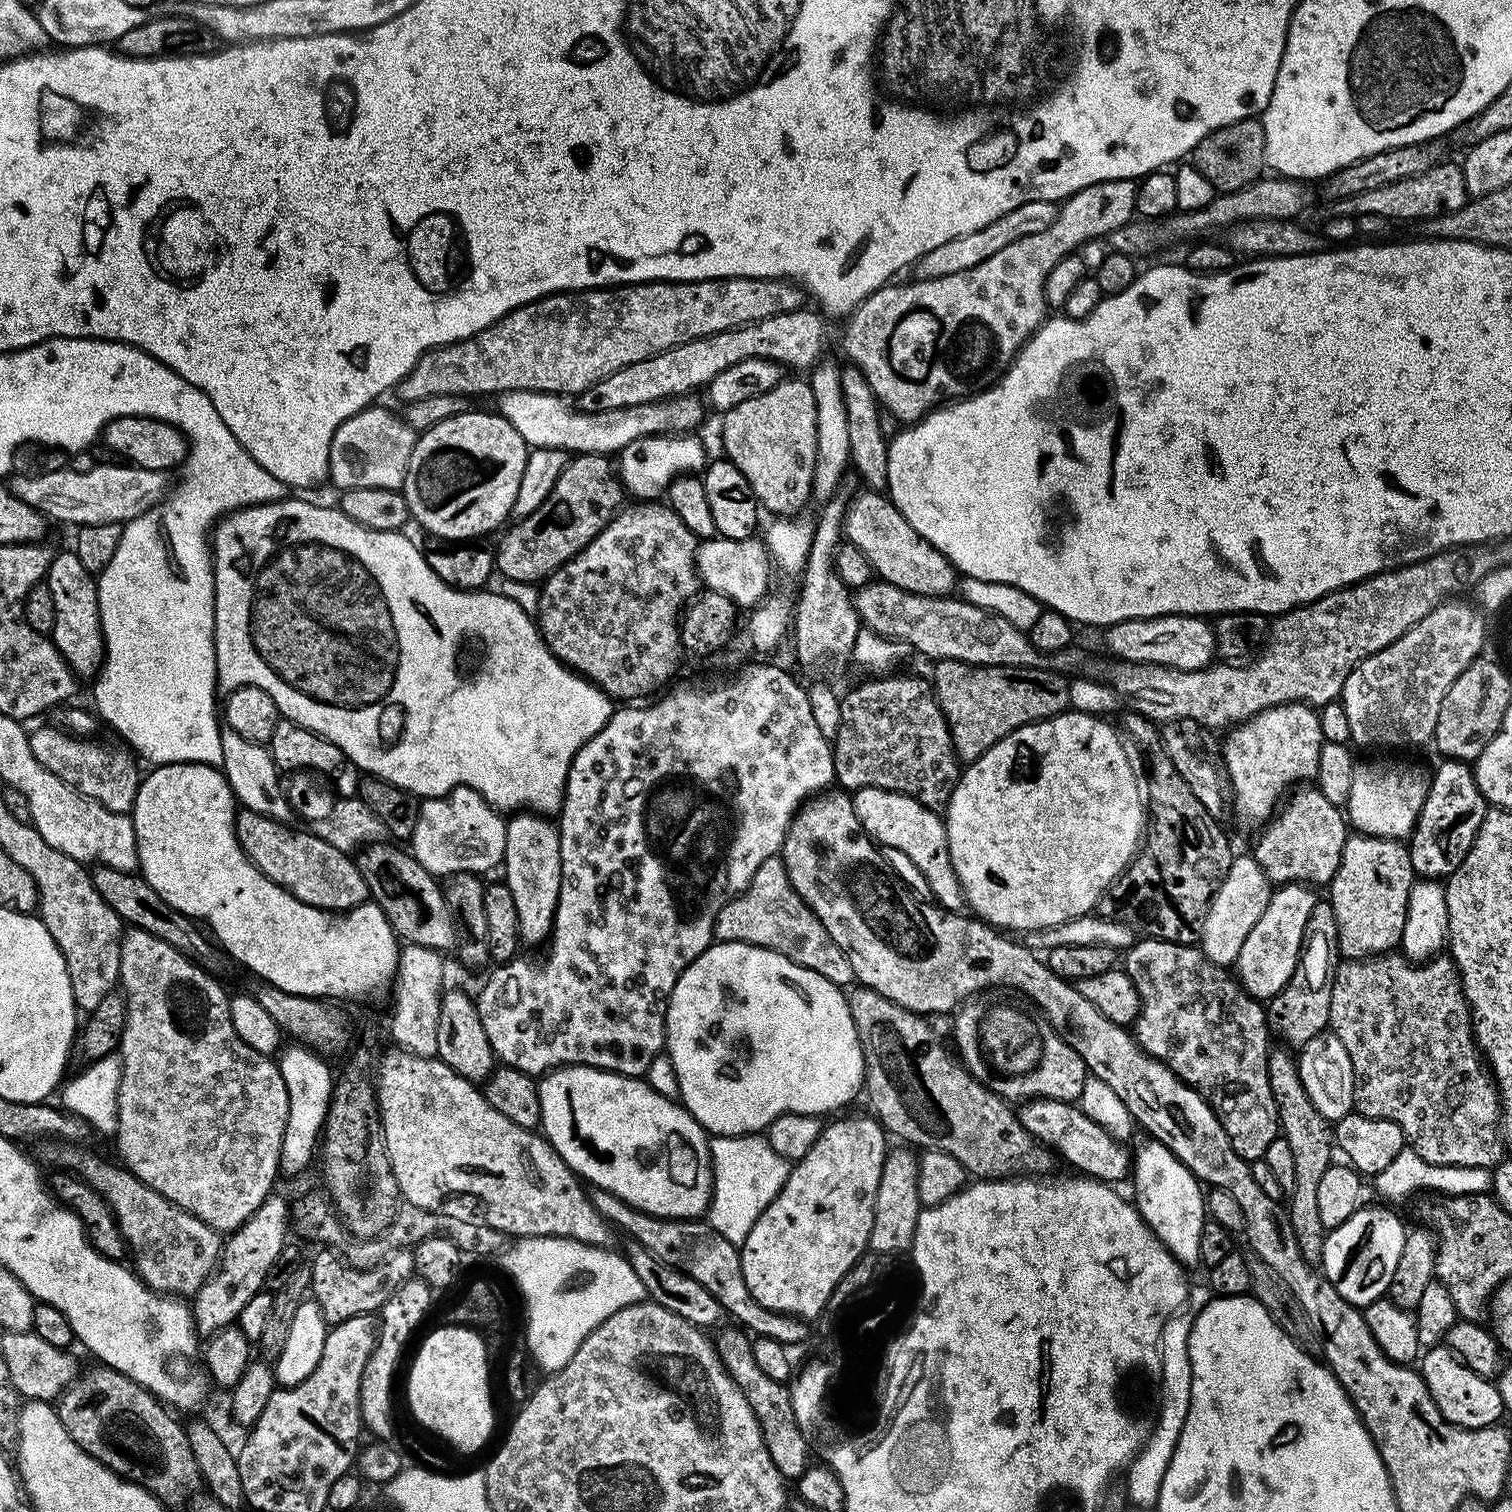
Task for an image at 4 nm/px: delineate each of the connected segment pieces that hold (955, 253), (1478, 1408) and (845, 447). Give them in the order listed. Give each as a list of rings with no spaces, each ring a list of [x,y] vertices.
[[[1050,200],[1025,202],[1023,206],[1018,206],[1018,210],[1010,210],[1010,214],[994,218],[990,226],[982,226],[982,230],[974,230],[974,234],[961,234],[959,238],[950,238],[950,242],[942,242],[942,246],[930,250],[930,254],[916,261],[915,279],[946,278],[946,274],[958,274],[961,270],[970,270],[970,266],[978,266],[978,262],[986,262],[986,258],[991,258],[994,254],[998,254],[998,250],[1010,246],[1010,242],[1018,242],[1018,238],[1027,238],[1030,234],[1046,230],[1046,226],[1054,222],[1057,211],[1057,205]]]
[[[1441,1342],[1433,1344],[1419,1357],[1418,1371],[1434,1398],[1434,1406],[1442,1410],[1442,1418],[1459,1428],[1491,1428],[1501,1423],[1500,1415],[1505,1415],[1502,1397],[1491,1379],[1474,1374]]]
[[[820,362],[811,369],[814,406],[818,410],[818,448],[812,471],[812,500],[823,502],[841,491],[840,479],[850,468],[850,440],[846,423],[846,402],[842,398],[841,369]]]

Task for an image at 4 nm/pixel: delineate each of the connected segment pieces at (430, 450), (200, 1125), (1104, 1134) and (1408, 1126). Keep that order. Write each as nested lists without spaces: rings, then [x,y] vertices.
[[[469,410],[438,422],[430,430],[419,433],[414,454],[410,454],[410,466],[406,466],[406,478],[402,489],[406,498],[408,515],[428,531],[427,535],[442,540],[476,540],[484,538],[505,519],[512,515],[514,498],[518,498],[518,482],[522,482],[522,470],[526,470],[526,458],[530,447],[521,434],[504,416],[491,412]]]
[[[129,927],[120,938],[120,978],[119,987],[122,989],[127,999],[127,1008],[125,1010],[125,1028],[122,1030],[118,1055],[120,1058],[120,1069],[122,1070],[122,1078],[118,1086],[118,1122],[116,1123],[116,1131],[114,1139],[116,1139],[116,1152],[120,1155],[119,1163],[128,1171],[133,1172],[146,1186],[150,1186],[154,1190],[158,1190],[158,1194],[162,1194],[162,1198],[166,1198],[170,1202],[174,1202],[182,1210],[186,1210],[190,1214],[194,1214],[202,1222],[206,1222],[211,1228],[215,1228],[221,1234],[231,1234],[240,1228],[252,1217],[254,1210],[258,1210],[258,1206],[262,1206],[262,1202],[267,1196],[273,1195],[274,1188],[272,1183],[275,1182],[276,1176],[281,1175],[280,1171],[280,1155],[282,1154],[282,1138],[286,1134],[286,1126],[288,1125],[288,1095],[286,1094],[286,1082],[282,1082],[282,1074],[280,1073],[279,1063],[272,1056],[263,1056],[258,1050],[254,1050],[246,1042],[242,1042],[242,1038],[238,1038],[238,1034],[232,1025],[230,1018],[230,996],[224,993],[224,988],[216,980],[217,977],[213,973],[205,972],[199,964],[188,959],[183,952],[179,952],[174,946],[170,946],[170,942],[162,942],[162,938],[154,938],[154,934],[150,934],[141,928]]]
[[[1039,1098],[1021,1103],[1018,1115],[1022,1126],[1030,1130],[1045,1146],[1052,1149],[1068,1164],[1073,1164],[1077,1173],[1101,1182],[1116,1182],[1129,1175],[1130,1152],[1125,1145],[1115,1140],[1098,1122],[1094,1122],[1075,1103],[1066,1100],[1041,1100]]]
[[[1377,954],[1369,956],[1362,960],[1345,959],[1343,962],[1337,963],[1336,976],[1332,980],[1332,989],[1330,990],[1330,1018],[1328,1019],[1330,1031],[1335,1034],[1342,1042],[1342,1046],[1346,1046],[1346,1054],[1350,1054],[1350,1066],[1354,1066],[1354,1108],[1355,1111],[1361,1112],[1364,1116],[1373,1116],[1374,1118],[1386,1118],[1393,1120],[1402,1130],[1404,1142],[1407,1147],[1414,1150],[1414,1154],[1418,1154],[1418,1158],[1422,1158],[1426,1162],[1430,1162],[1434,1166],[1474,1166],[1475,1168],[1495,1169],[1501,1160],[1505,1159],[1506,1149],[1504,1141],[1500,1139],[1500,1091],[1496,1088],[1496,1081],[1492,1079],[1492,1073],[1486,1067],[1485,1061],[1482,1059],[1482,1053],[1476,1046],[1476,1037],[1472,1035],[1472,1015],[1468,1009],[1468,1003],[1464,997],[1464,987],[1460,985],[1460,975],[1456,972],[1456,963],[1452,961],[1451,955],[1437,954],[1431,960],[1423,963],[1412,963],[1403,954]]]

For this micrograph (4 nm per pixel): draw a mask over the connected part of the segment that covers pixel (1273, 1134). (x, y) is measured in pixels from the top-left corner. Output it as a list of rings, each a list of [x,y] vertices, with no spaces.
[[[1155,938],[1137,939],[1132,947],[1123,953],[1122,967],[1124,973],[1130,978],[1130,982],[1138,990],[1138,998],[1140,999],[1140,1012],[1136,1015],[1134,1021],[1134,1039],[1136,1043],[1139,1044],[1147,1056],[1152,1056],[1155,1060],[1161,1060],[1163,1064],[1167,1064],[1177,1078],[1186,1084],[1193,1085],[1197,1092],[1206,1097],[1208,1103],[1216,1109],[1216,1114],[1219,1116],[1222,1126],[1234,1146],[1234,1150],[1242,1159],[1249,1162],[1263,1160],[1266,1154],[1266,1146],[1270,1146],[1270,1142],[1274,1142],[1280,1132],[1280,1115],[1276,1113],[1274,1094],[1271,1093],[1270,1078],[1267,1074],[1268,1054],[1270,1051],[1270,1044],[1268,1044],[1270,1025],[1265,1005],[1257,1000],[1255,996],[1249,996],[1244,991],[1244,987],[1240,985],[1239,980],[1227,967],[1210,962],[1205,958],[1203,951],[1199,947],[1190,944],[1175,944],[1169,940],[1157,940]]]

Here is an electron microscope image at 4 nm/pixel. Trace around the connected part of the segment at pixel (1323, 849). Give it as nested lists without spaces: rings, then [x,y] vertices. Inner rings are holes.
[[[1304,786],[1296,791],[1283,801],[1282,807],[1259,833],[1261,836],[1257,838],[1254,849],[1256,861],[1273,886],[1331,885],[1334,874],[1338,872],[1338,862],[1342,860],[1342,846],[1350,835],[1350,825],[1345,813],[1334,802],[1326,802],[1319,788]]]

